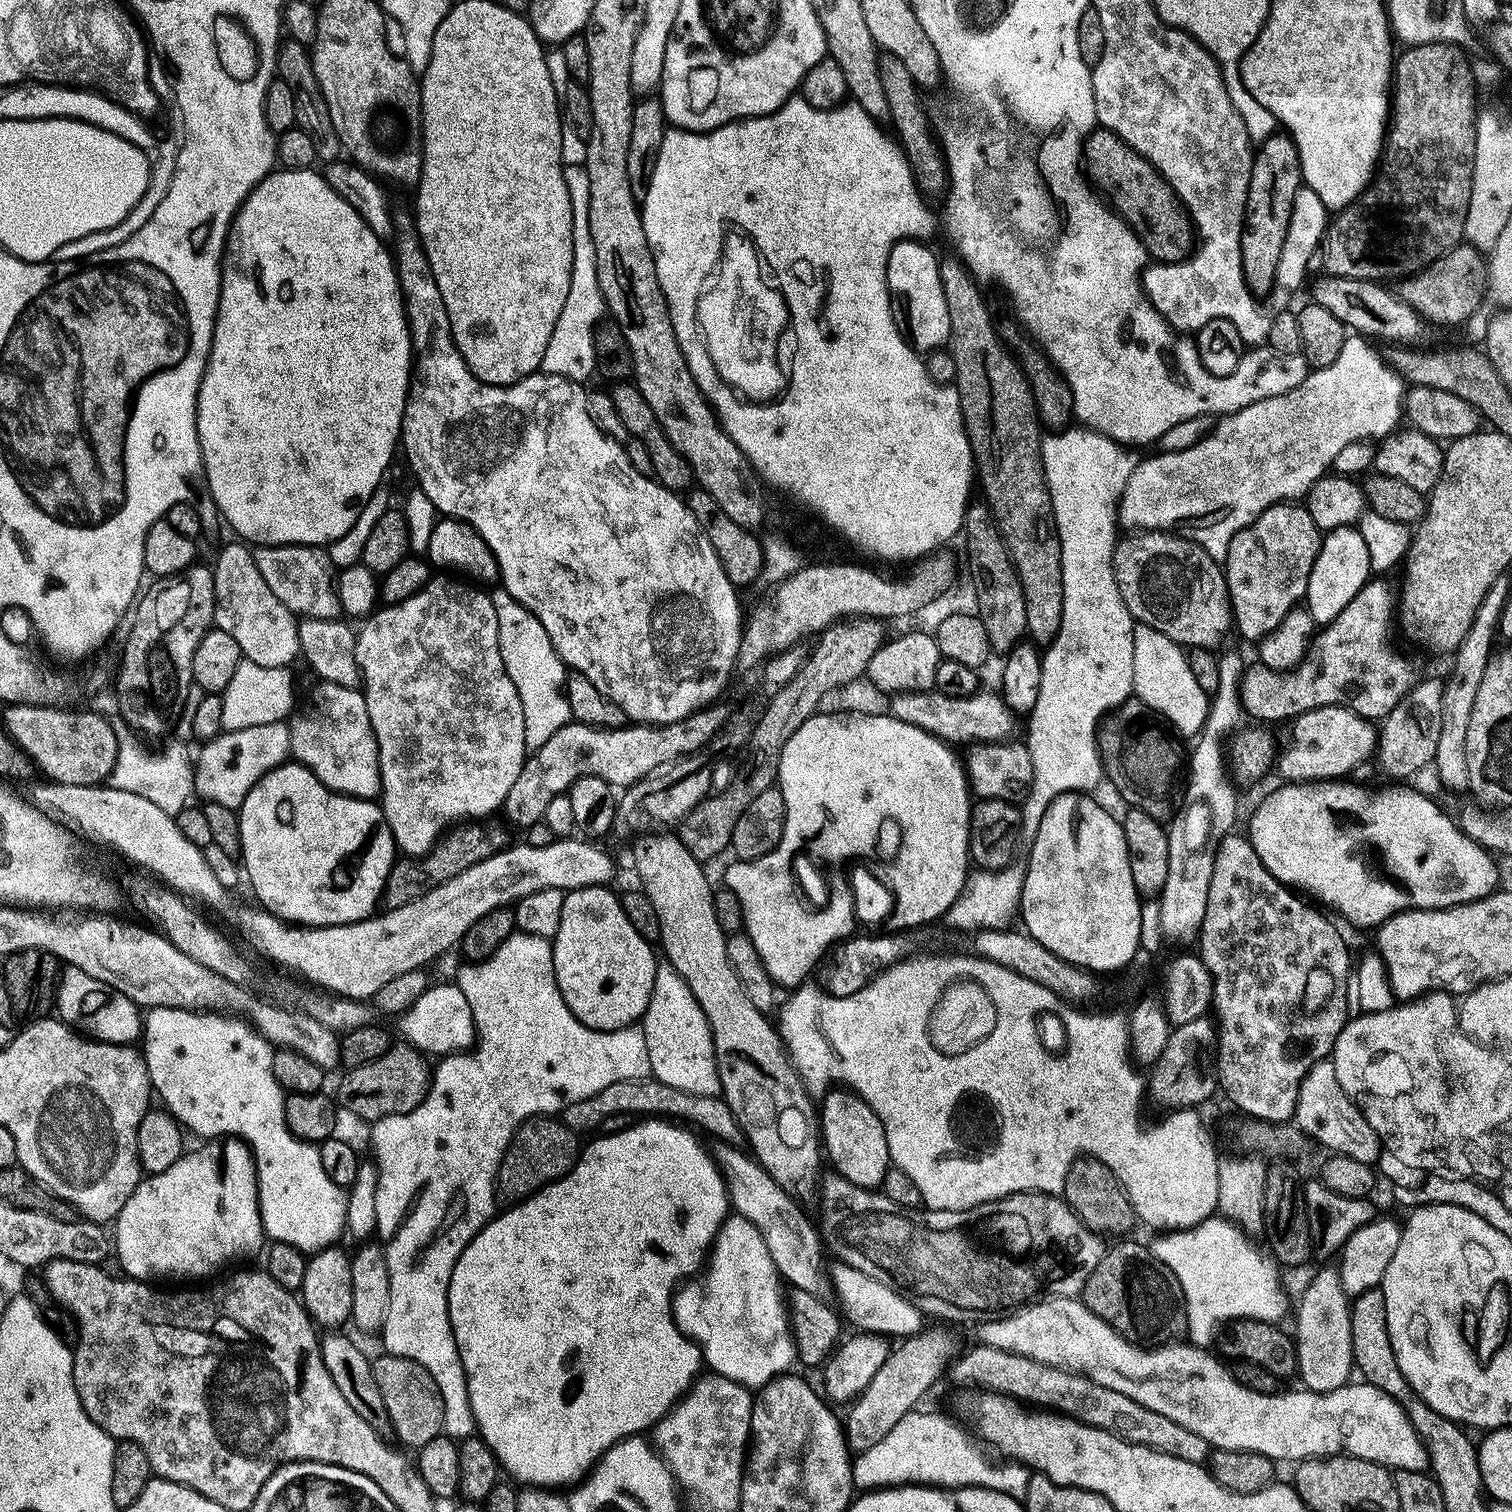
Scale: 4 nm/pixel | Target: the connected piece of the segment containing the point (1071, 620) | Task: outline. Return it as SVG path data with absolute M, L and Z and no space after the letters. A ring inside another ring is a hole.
M1096 504L1096 512L1080 512L1076 520L1056 520L1056 533L1062 546L1062 578L1064 579L1064 617L1058 638L1043 653L1044 673L1042 674L1042 694L1038 694L1038 706L1030 717L1032 725L1028 728L1026 743L1030 758L1034 758L1034 782L1032 793L1022 805L1024 814L1023 835L1034 838L1046 818L1046 810L1054 801L1067 794L1095 793L1096 783L1104 772L1104 762L1098 747L1098 729L1102 718L1133 699L1134 638L1137 623L1130 610L1122 602L1118 582L1114 574L1112 555L1118 543L1118 505Z

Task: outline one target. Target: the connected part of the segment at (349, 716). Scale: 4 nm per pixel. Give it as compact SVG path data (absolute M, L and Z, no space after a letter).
M323 682L317 683L317 685L316 693L313 694L308 709L300 717L297 715L290 724L292 756L295 763L309 768L318 778L318 782L322 782L329 790L337 792L339 796L351 796L353 800L375 801L383 793L384 787L380 769L380 751L363 691Z

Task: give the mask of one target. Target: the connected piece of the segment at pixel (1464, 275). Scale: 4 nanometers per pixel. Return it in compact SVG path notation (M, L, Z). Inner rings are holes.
M1465 242L1459 248L1426 267L1413 277L1405 279L1398 295L1424 319L1436 326L1465 325L1484 302L1484 288L1488 282L1488 262L1485 255Z

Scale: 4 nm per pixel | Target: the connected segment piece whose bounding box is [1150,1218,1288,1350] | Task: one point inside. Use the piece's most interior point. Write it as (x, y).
(1225, 1278)

